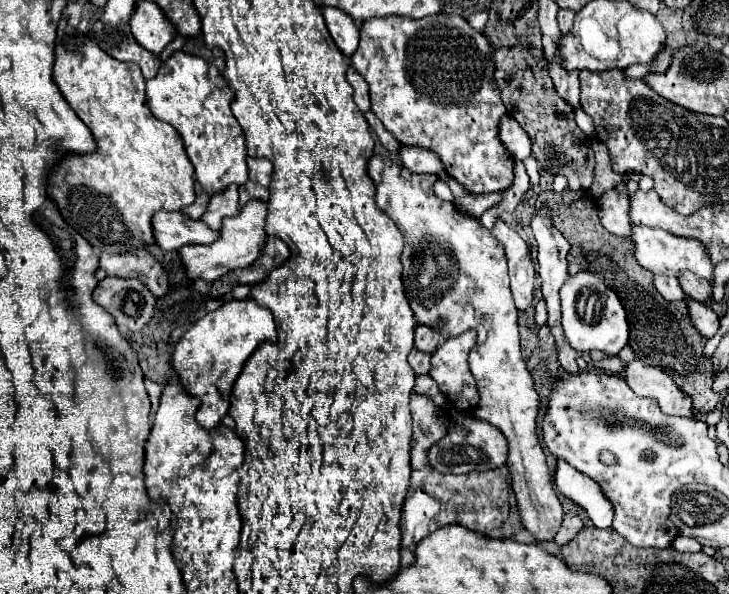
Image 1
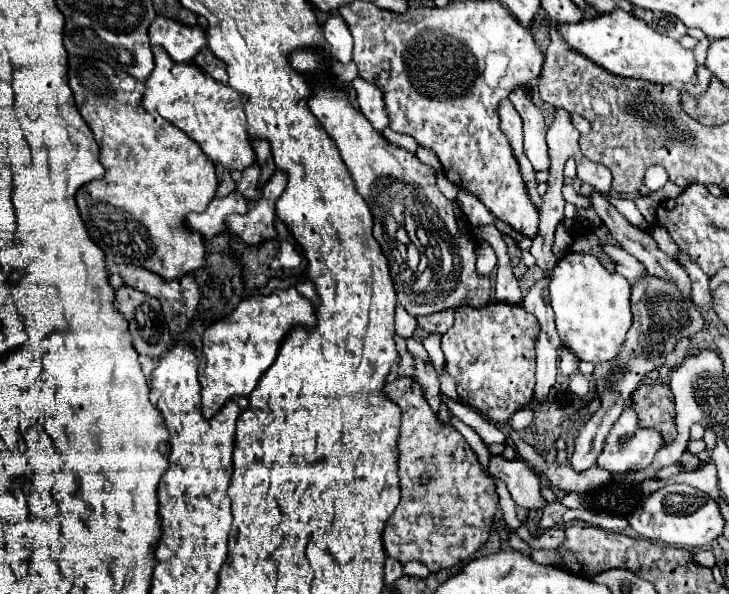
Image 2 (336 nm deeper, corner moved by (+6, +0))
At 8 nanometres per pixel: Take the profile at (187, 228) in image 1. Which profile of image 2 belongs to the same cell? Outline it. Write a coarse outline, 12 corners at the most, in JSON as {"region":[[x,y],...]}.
{"region":[[240,192],[214,198],[206,212],[188,214],[186,224],[206,238],[226,230],[230,214],[246,214]]}

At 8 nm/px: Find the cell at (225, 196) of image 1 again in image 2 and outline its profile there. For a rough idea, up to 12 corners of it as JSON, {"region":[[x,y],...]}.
{"region":[[260,166],[232,172],[236,190],[248,200],[260,196]]}

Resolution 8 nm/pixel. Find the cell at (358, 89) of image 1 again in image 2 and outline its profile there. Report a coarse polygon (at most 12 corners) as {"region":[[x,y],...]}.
{"region":[[354,78],[356,100],[370,124],[388,128],[384,94],[376,84]]}

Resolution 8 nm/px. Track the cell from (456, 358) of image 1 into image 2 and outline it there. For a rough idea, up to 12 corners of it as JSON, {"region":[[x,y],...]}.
{"region":[[458,308],[442,336],[460,400],[494,424],[528,406],[540,324]]}

